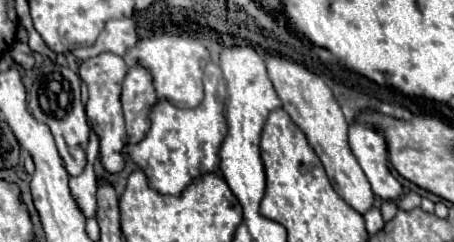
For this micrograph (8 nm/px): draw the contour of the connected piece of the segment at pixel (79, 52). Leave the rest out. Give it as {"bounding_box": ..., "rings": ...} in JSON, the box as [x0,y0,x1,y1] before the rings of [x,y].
{"bounding_box":[73,17,137,61],"rings":[[[133,17],[129,19],[111,19],[107,21],[103,33],[99,35],[97,43],[93,47],[79,47],[73,49],[73,55],[81,61],[95,57],[103,51],[111,51],[115,55],[123,55],[129,47],[133,47],[137,43],[137,31],[135,31],[135,21]]]}

